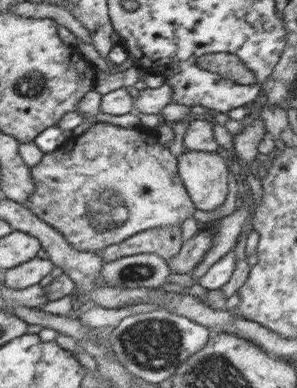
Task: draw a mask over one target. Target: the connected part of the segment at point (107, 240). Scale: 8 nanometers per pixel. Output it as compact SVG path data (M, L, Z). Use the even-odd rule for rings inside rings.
M91 90L78 102L75 111L83 118L81 129L60 148L56 148L53 153L46 153L35 167L30 167L31 177L35 179L37 185L32 195L28 196L28 200L22 203L42 221L48 217L46 221L50 221L50 226L56 229L73 249L78 251L95 252L148 229L181 225L184 220L194 215L196 209L190 194L186 193L182 185L183 181L180 181L178 177L178 161L168 148L164 148L157 141L157 131L146 127L136 130L125 129L103 122L100 111L102 97L102 94ZM94 191L112 191L114 195L122 197L124 207L128 209L128 218L122 225L98 233L87 222L87 207L90 203L90 195Z

